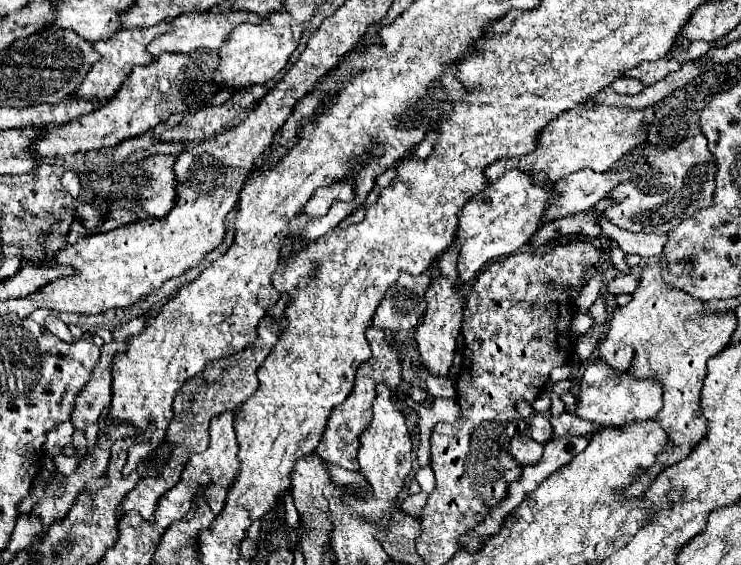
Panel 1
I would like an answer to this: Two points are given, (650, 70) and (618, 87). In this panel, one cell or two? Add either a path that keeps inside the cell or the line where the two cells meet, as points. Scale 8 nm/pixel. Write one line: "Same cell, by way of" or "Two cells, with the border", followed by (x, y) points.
Two cells, with the border (624, 76), (639, 78), (641, 79), (641, 81), (643, 81), (643, 83), (646, 86)

